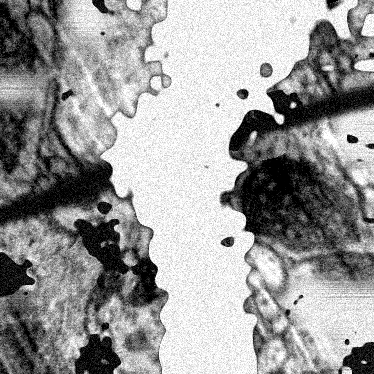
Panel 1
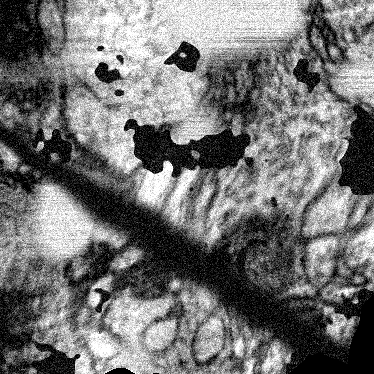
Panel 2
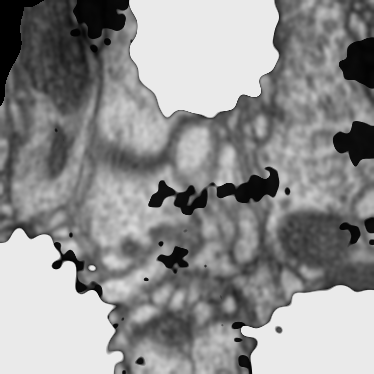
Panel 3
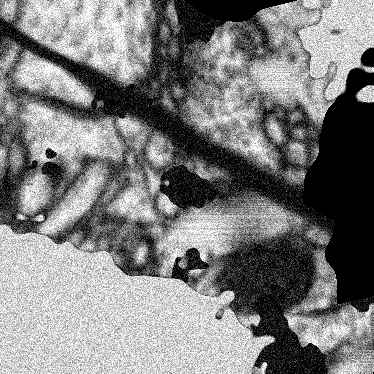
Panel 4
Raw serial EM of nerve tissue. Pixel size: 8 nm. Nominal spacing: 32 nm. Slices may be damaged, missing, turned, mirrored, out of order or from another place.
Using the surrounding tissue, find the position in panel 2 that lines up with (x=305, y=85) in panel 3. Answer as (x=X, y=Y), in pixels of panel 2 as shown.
(x=277, y=81)

